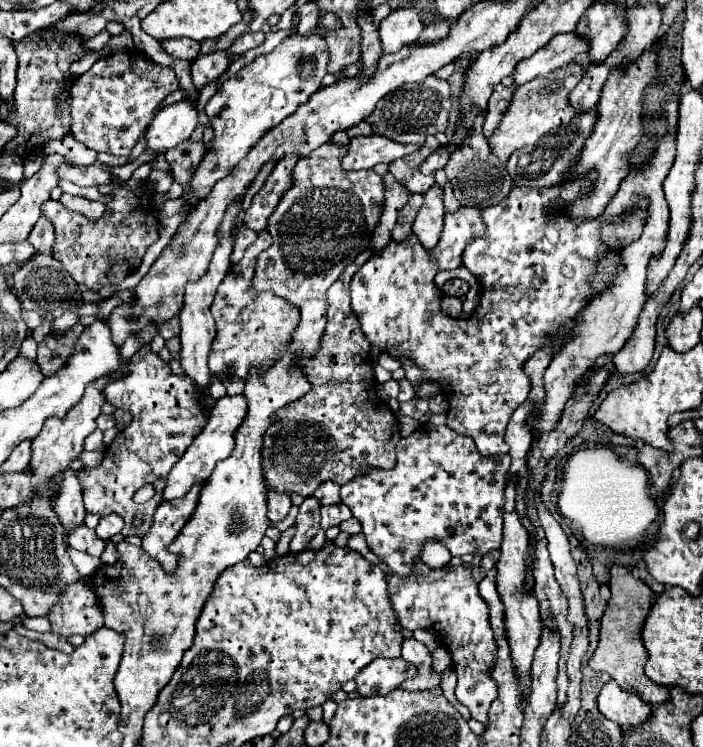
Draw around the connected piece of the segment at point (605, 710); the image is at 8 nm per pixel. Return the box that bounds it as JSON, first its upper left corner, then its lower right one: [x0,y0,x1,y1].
[598,680,652,728]

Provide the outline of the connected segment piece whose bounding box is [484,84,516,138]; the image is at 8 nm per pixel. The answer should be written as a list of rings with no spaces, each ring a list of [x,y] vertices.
[[[502,84],[494,86],[494,92],[492,92],[490,104],[488,104],[488,116],[486,116],[486,122],[484,122],[484,136],[486,138],[494,132],[494,128],[498,128],[500,118],[502,118],[504,110],[506,110],[506,106],[510,102],[510,96],[512,96],[514,88],[516,86],[512,86],[512,88],[504,88]]]

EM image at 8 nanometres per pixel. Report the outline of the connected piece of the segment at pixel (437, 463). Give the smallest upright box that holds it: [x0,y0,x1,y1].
[340,424,510,578]

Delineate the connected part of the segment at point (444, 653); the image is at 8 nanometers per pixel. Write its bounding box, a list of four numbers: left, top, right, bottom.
[432,647,451,674]

